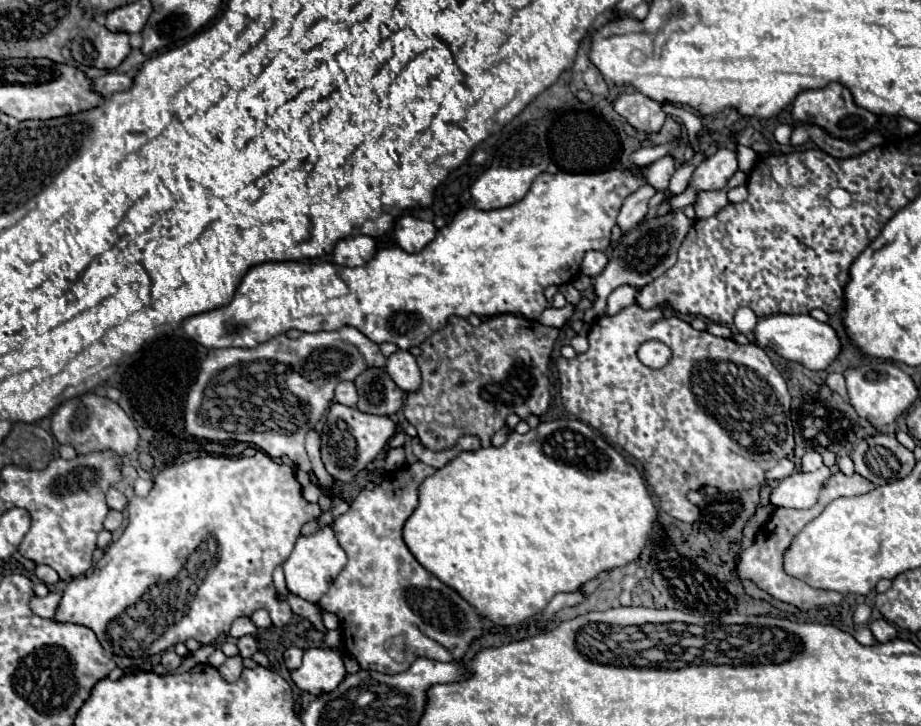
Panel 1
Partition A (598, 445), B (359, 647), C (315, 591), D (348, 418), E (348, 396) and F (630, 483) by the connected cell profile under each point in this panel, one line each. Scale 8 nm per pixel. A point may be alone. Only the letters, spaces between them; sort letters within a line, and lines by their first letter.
A F
B
C
D
E

